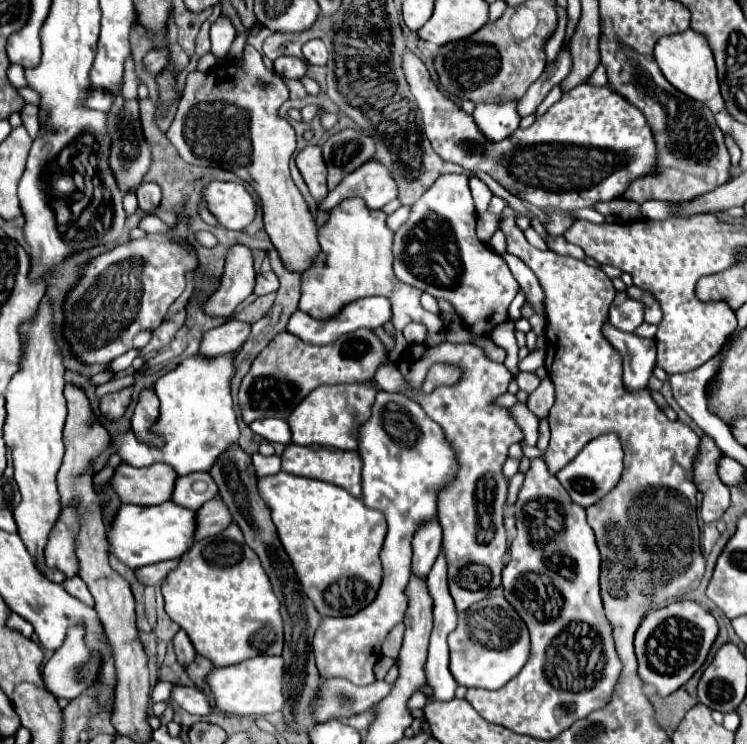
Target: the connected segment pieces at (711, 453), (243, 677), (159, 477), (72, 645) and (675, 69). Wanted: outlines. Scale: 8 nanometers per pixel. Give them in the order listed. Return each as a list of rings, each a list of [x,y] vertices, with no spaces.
[[[710,437],[702,439],[700,457],[696,461],[696,487],[704,495],[702,499],[702,519],[704,523],[718,521],[730,505],[728,487],[716,477],[716,461],[722,451]]]
[[[260,655],[254,659],[242,661],[240,665],[230,665],[224,669],[214,667],[206,675],[206,679],[208,679],[206,683],[210,687],[216,707],[220,711],[232,713],[232,715],[268,715],[268,713],[280,711],[284,705],[282,673],[284,673],[282,657]]]
[[[120,463],[114,469],[110,487],[120,497],[122,503],[160,505],[170,499],[170,493],[174,489],[174,479],[176,479],[174,469],[162,463],[142,469]]]
[[[72,627],[64,645],[42,671],[42,681],[54,697],[74,699],[94,685],[100,657],[92,657],[84,645],[84,629]]]
[[[686,29],[684,33],[660,37],[660,41],[654,47],[654,57],[658,67],[662,69],[664,77],[668,79],[670,85],[674,85],[680,93],[686,97],[704,103],[712,113],[720,113],[726,109],[726,103],[720,95],[720,85],[716,77],[716,65],[714,65],[714,55],[710,51],[710,45],[700,33],[694,33],[692,29]]]

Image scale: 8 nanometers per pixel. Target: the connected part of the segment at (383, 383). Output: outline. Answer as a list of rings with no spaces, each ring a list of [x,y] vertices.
[[[382,365],[378,369],[378,373],[374,375],[376,379],[376,385],[384,391],[392,391],[392,393],[402,393],[408,389],[408,383],[404,381],[402,373],[396,369],[396,367],[388,367],[388,365]]]

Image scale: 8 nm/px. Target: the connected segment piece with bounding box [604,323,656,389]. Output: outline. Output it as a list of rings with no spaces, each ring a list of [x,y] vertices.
[[[610,323],[604,325],[604,335],[620,351],[624,359],[624,383],[626,389],[642,389],[648,385],[652,371],[656,367],[656,341],[644,339],[634,333],[624,333],[612,329]]]

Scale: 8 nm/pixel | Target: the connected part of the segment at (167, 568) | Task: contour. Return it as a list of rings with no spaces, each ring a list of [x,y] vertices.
[[[176,559],[160,561],[160,563],[154,563],[154,565],[146,565],[144,569],[136,569],[136,579],[142,585],[158,585],[176,565],[178,565]]]

